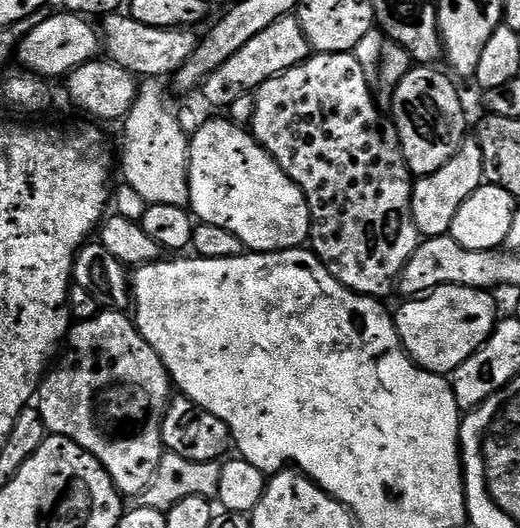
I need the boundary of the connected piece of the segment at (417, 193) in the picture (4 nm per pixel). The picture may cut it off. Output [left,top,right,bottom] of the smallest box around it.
[412,138,484,238]

